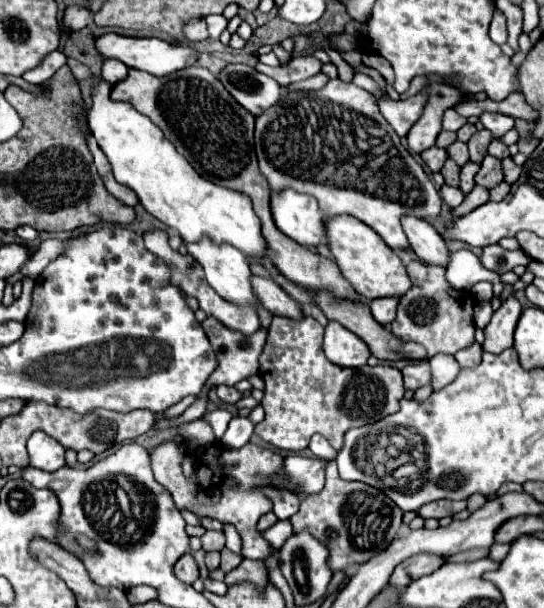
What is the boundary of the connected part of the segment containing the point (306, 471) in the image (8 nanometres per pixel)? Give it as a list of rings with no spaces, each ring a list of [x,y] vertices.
[[[291,454],[285,458],[281,472],[271,476],[269,480],[295,492],[313,494],[319,492],[319,488],[323,488],[325,484],[323,468],[325,468],[323,460],[311,460],[311,458]]]

